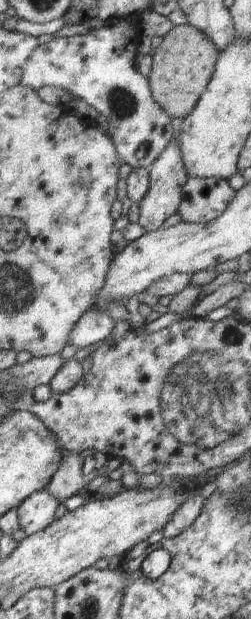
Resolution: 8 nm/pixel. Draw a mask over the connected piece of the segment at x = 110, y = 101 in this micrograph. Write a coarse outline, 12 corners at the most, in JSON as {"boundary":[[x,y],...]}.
{"boundary":[[128,19],[40,44],[20,84],[64,87],[150,169],[172,120],[136,70]]}

